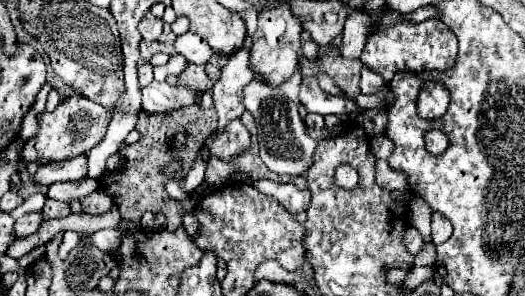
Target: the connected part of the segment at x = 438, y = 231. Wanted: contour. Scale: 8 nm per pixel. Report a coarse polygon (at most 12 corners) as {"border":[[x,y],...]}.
{"border":[[439,212],[431,216],[431,240],[443,244],[453,232],[451,222]]}

